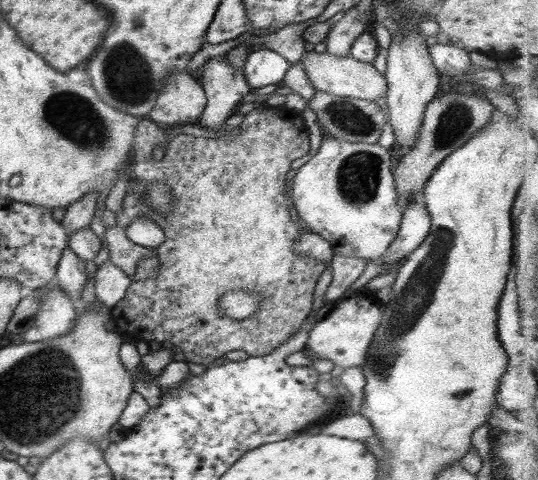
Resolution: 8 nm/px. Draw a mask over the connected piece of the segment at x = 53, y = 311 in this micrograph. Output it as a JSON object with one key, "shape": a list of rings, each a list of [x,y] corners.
{"shape":[[[54,281],[36,290],[43,291],[38,297],[41,306],[33,326],[24,332],[24,341],[36,343],[66,335],[74,327],[78,316],[69,294],[62,291]]]}

